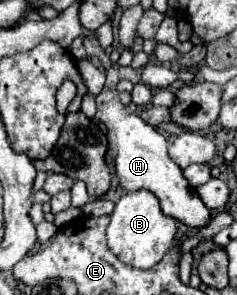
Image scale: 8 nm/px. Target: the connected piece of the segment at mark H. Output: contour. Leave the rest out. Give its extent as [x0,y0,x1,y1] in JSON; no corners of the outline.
[94,86,210,228]

